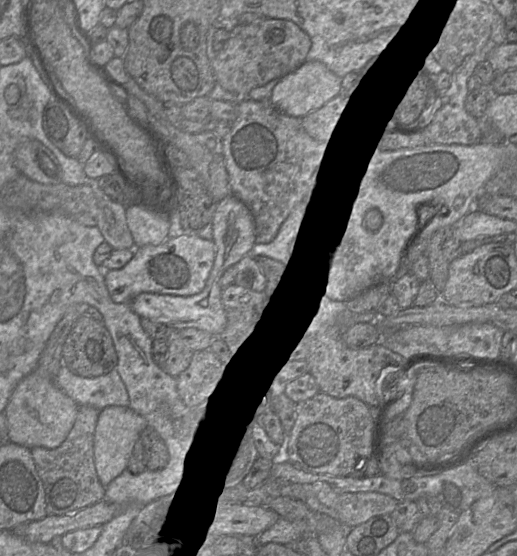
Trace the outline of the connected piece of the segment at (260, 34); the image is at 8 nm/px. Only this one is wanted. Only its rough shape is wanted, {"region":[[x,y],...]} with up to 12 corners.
{"region":[[289,20],[235,26],[211,61],[225,90],[250,91],[306,62]]}

